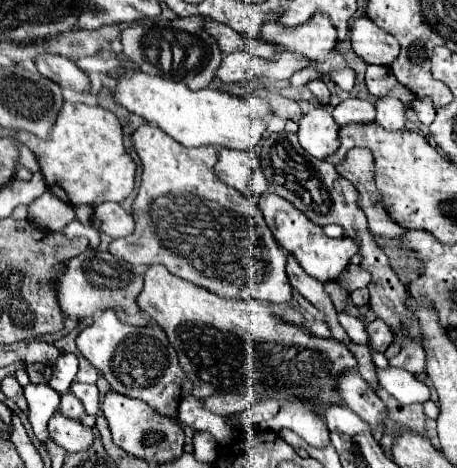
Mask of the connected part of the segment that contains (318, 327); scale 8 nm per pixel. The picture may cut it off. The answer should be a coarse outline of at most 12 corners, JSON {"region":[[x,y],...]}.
{"region":[[309,319],[307,327],[315,337],[331,339],[323,321]]}

